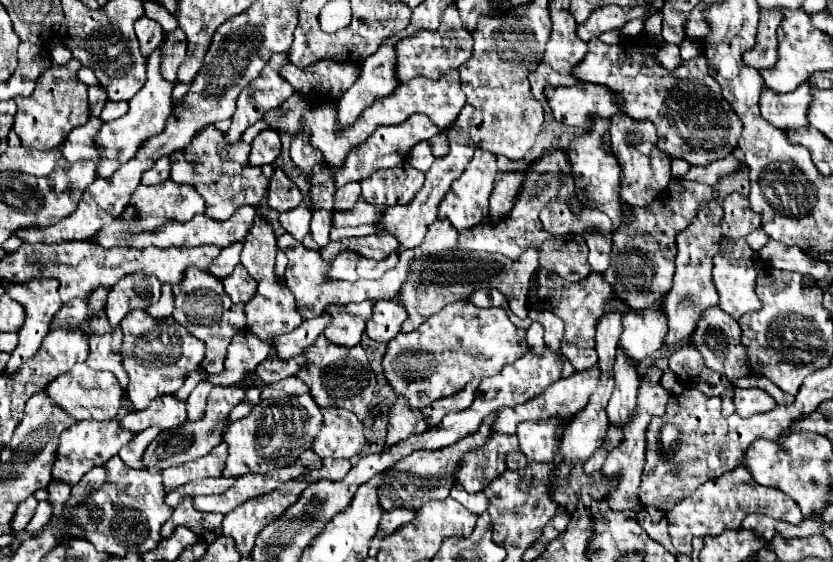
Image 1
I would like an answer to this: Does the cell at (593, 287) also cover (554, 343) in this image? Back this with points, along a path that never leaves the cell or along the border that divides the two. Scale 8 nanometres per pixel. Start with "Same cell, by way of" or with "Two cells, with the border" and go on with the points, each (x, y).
Two cells, with the border (529, 307), (535, 309), (551, 310), (557, 317), (560, 317), (564, 321), (565, 330), (560, 352)

